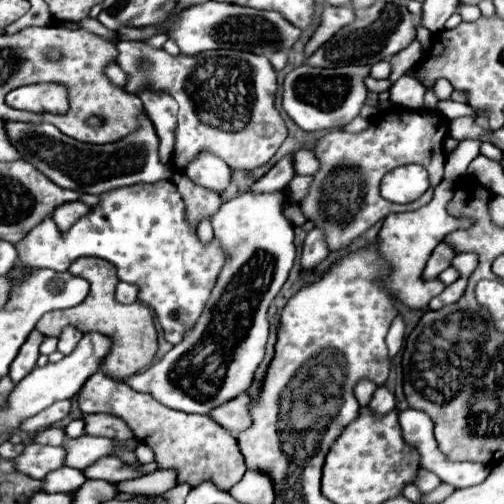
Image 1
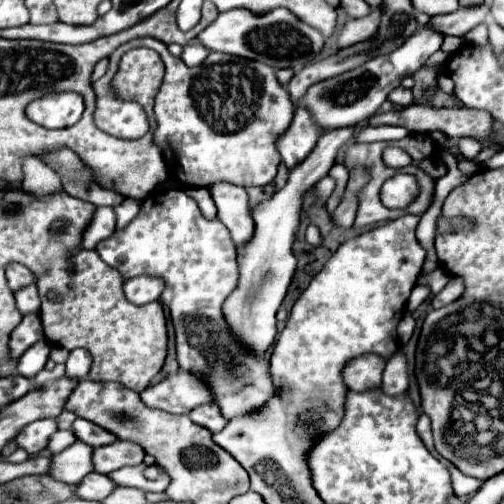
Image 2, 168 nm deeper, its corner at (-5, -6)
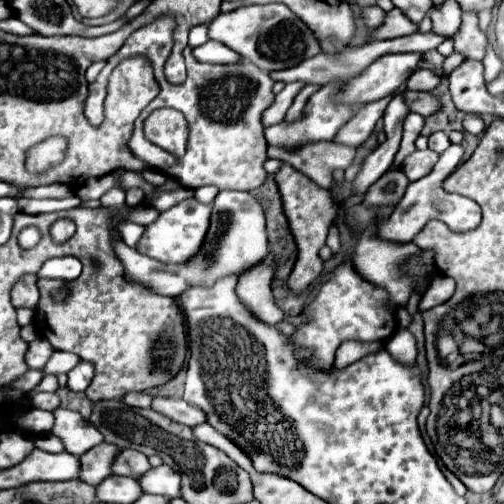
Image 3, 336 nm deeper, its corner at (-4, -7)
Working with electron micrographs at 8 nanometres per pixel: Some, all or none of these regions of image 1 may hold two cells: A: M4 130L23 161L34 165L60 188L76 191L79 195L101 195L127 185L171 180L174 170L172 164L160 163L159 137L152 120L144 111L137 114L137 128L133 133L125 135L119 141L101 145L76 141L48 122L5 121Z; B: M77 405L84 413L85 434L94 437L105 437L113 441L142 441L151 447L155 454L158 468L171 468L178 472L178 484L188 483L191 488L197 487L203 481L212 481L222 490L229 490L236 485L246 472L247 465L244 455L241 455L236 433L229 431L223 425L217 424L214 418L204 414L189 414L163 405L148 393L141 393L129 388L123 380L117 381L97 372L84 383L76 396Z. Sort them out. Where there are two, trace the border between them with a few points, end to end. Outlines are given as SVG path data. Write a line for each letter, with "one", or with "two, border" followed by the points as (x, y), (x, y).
A: one
B: two, border (84, 414), (95, 412), (112, 412), (117, 414), (137, 439)

